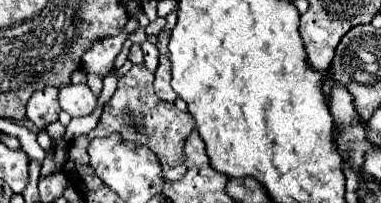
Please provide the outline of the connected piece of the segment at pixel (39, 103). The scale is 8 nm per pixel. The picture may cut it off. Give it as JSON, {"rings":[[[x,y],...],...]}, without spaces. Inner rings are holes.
{"rings":[[[47,87],[43,91],[35,91],[25,107],[25,117],[39,129],[45,129],[49,123],[57,121],[59,117],[59,101],[57,101],[57,89]]]}

